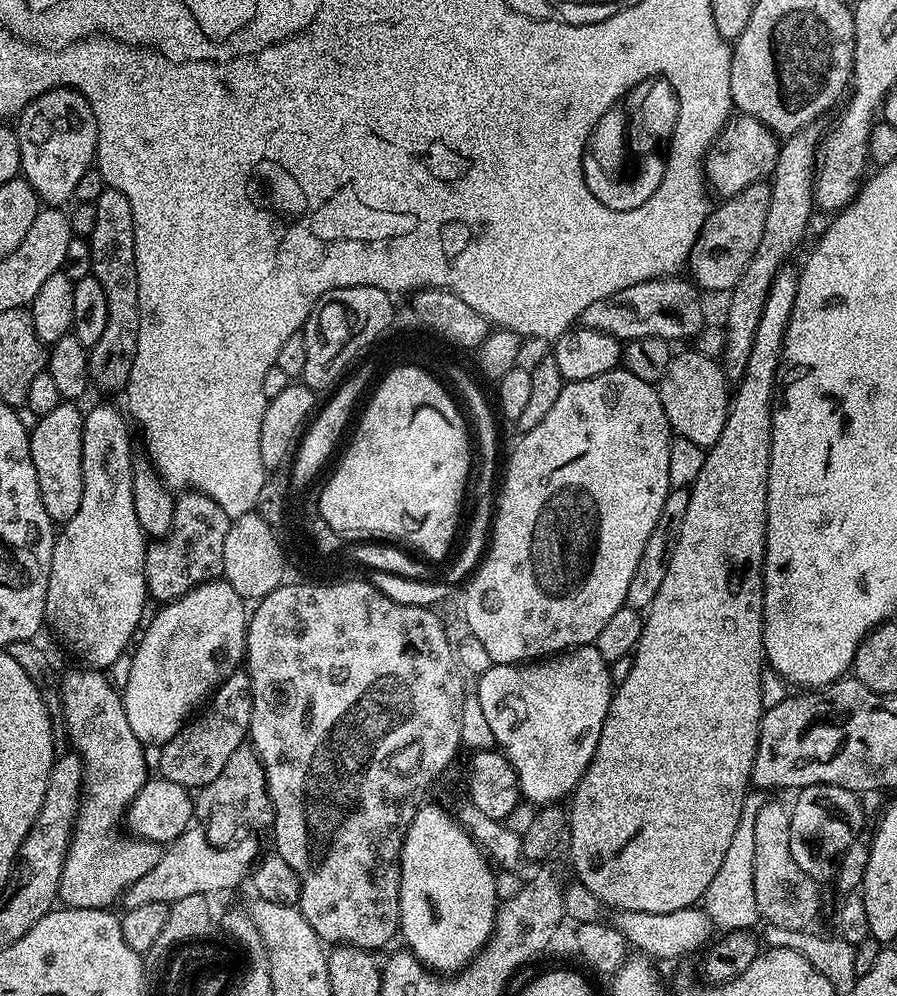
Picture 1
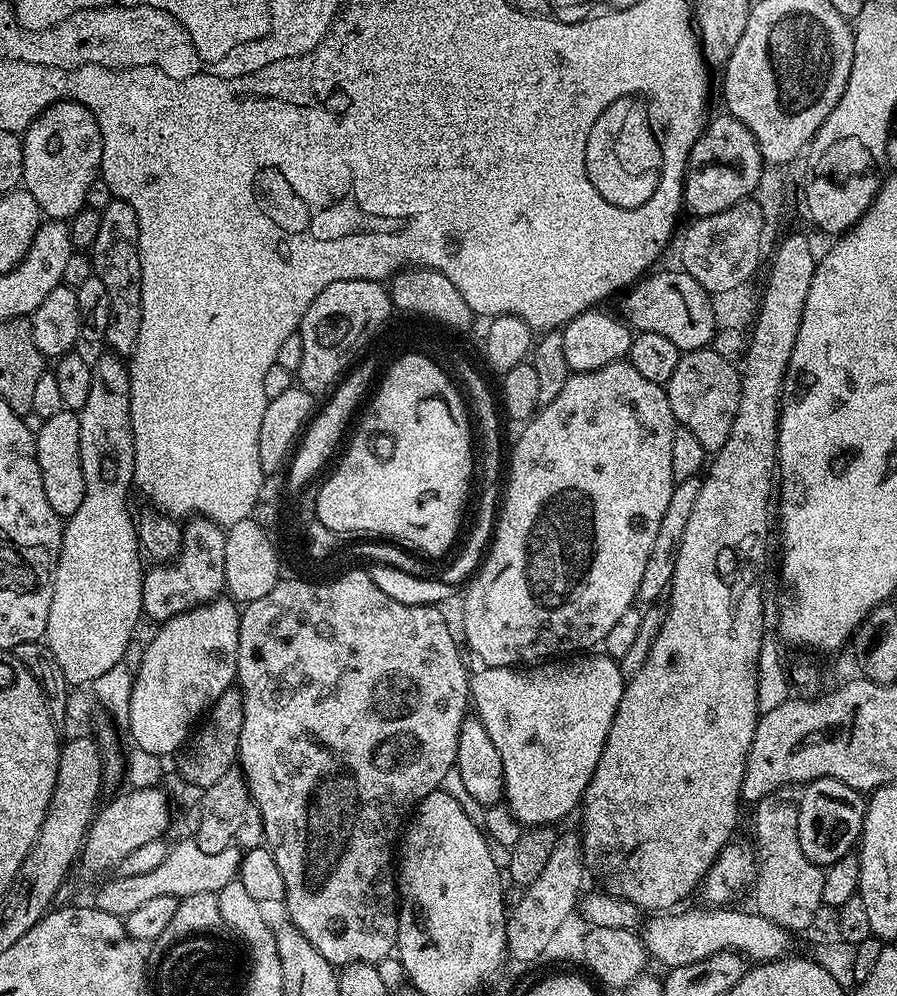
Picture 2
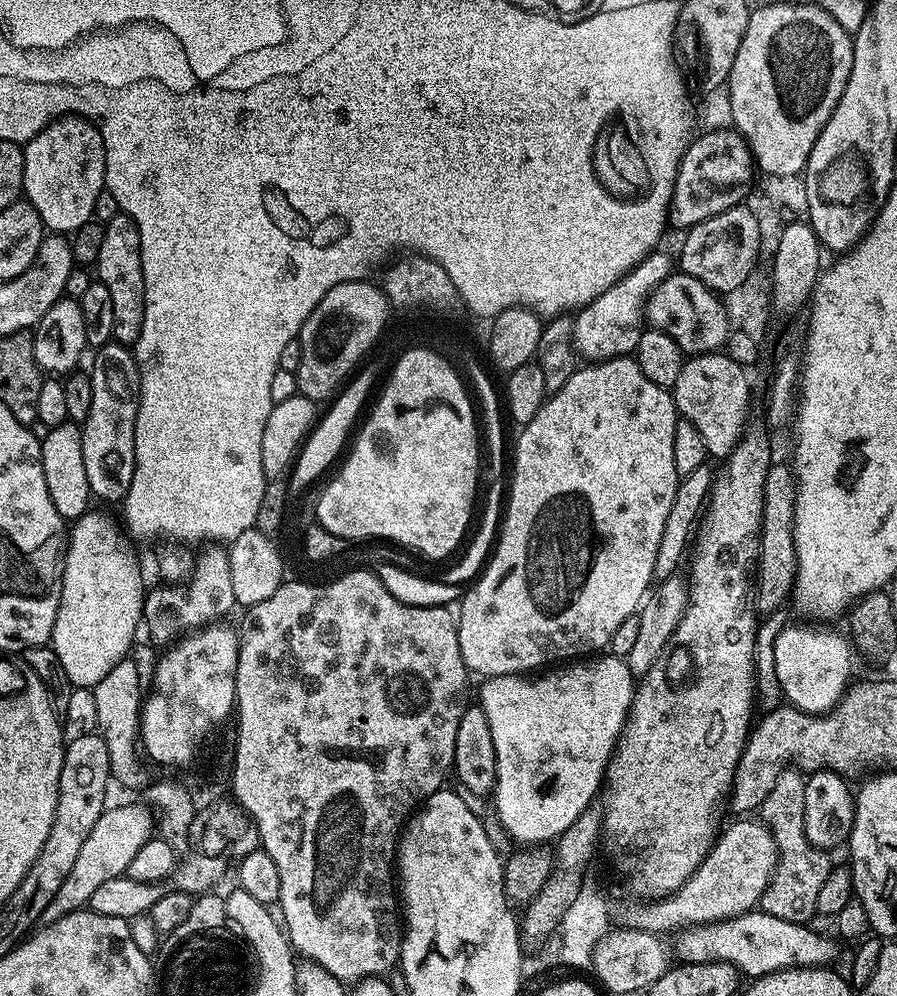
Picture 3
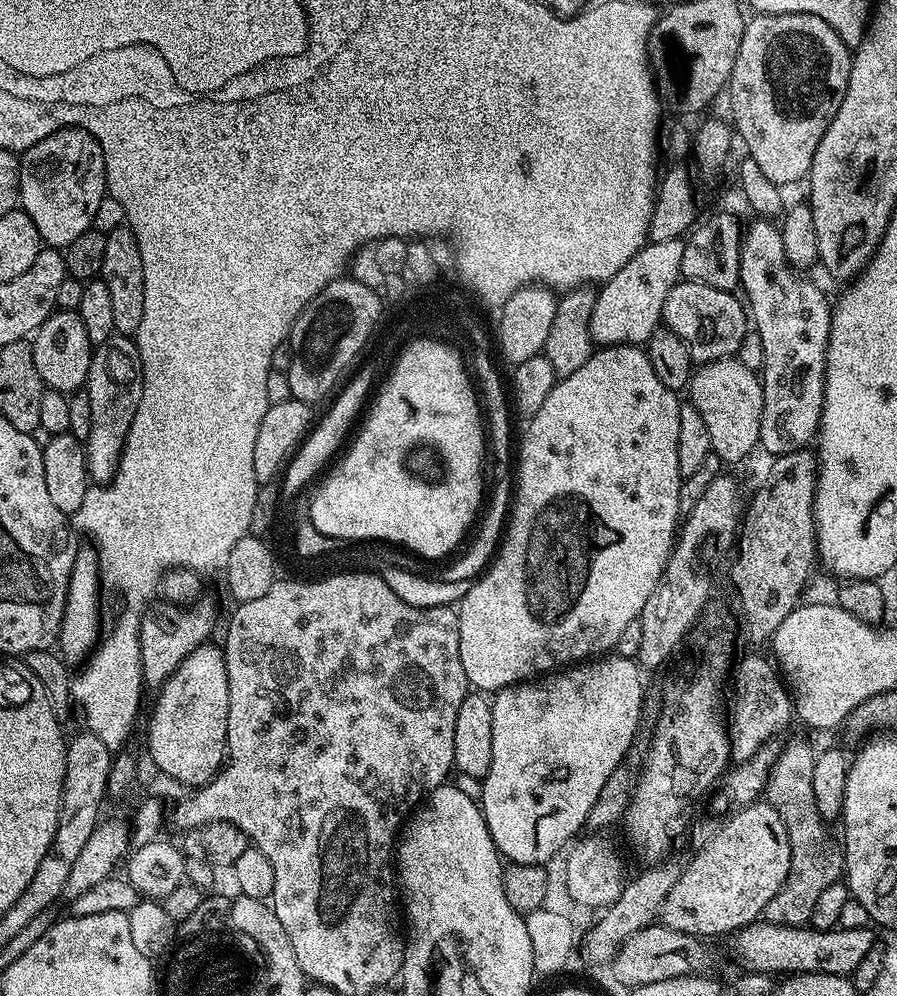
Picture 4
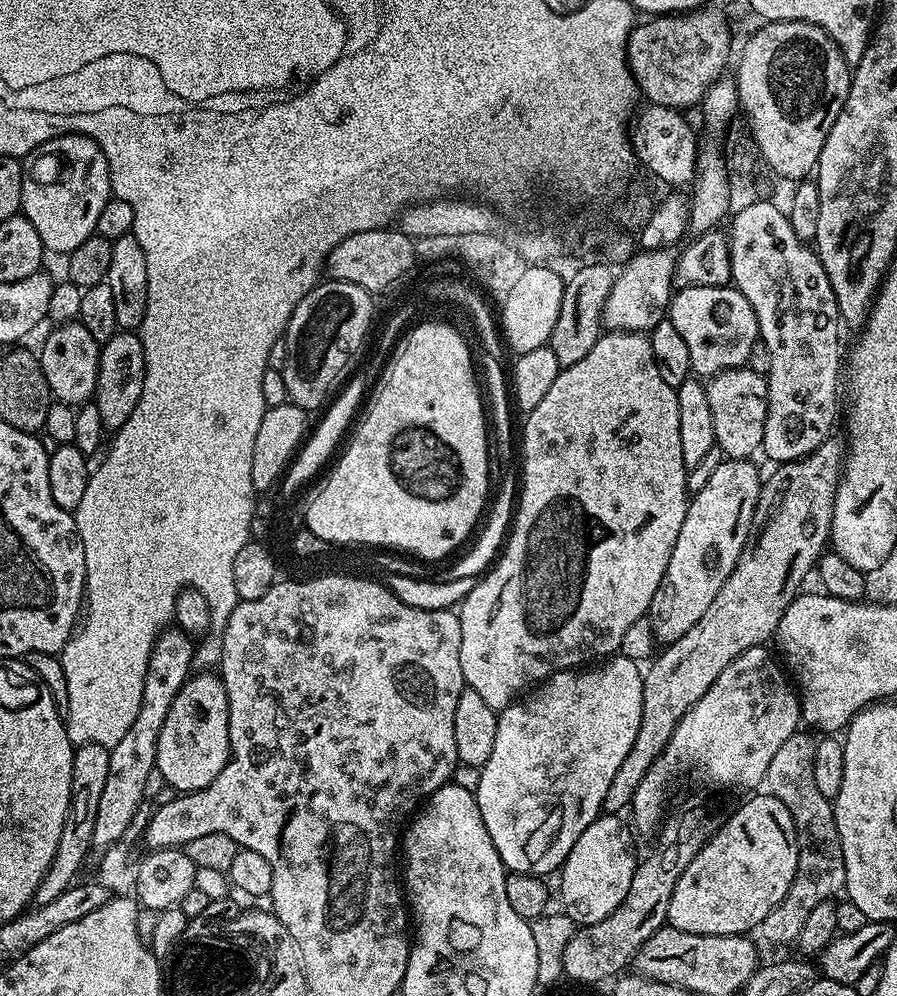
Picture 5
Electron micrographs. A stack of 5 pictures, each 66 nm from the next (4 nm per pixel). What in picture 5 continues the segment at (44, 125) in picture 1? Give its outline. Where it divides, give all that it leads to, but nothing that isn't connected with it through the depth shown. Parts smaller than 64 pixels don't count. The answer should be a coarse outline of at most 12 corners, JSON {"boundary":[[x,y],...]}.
{"boundary":[[55,136],[22,160],[22,215],[49,253],[93,236],[106,154]]}

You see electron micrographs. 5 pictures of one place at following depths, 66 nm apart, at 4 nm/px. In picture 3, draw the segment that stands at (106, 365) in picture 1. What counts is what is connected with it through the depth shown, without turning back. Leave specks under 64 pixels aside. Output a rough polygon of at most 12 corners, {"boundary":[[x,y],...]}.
{"boundary":[[138,226],[103,227],[94,276],[110,290],[112,340],[142,334],[146,282]]}

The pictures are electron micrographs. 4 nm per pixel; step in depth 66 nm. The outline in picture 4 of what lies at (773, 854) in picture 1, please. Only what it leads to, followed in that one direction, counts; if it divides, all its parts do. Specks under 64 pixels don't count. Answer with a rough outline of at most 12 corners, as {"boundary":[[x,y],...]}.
{"boundary":[[782,748],[766,802],[790,834],[790,874],[763,919],[807,925],[845,875],[815,801],[817,753]]}

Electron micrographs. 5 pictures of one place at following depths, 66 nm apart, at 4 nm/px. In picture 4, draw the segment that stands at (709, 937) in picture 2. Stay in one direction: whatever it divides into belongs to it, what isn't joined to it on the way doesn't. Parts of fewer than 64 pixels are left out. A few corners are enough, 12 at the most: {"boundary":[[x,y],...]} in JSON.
{"boundary":[[757,922],[731,937],[749,973],[851,977],[871,927]]}

